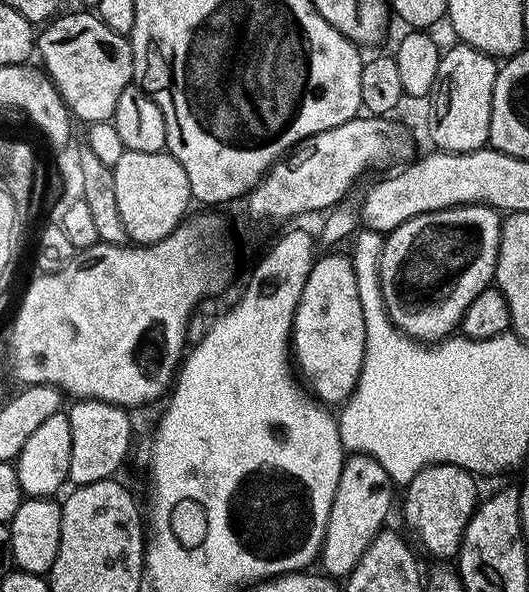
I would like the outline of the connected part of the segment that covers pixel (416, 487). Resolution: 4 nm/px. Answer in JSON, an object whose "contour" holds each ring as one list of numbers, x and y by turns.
{"contour":[[436,464,424,468,416,474,411,482,403,489,404,492,404,524,412,531,411,539,421,544,432,556,440,560,448,560,457,555,460,543,464,537,466,526,478,507,476,496,477,477,458,465]]}

